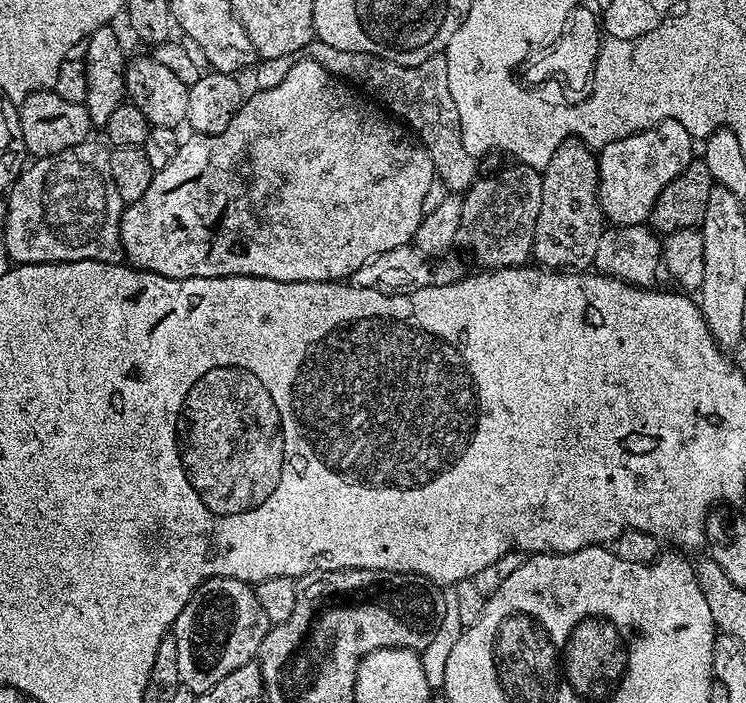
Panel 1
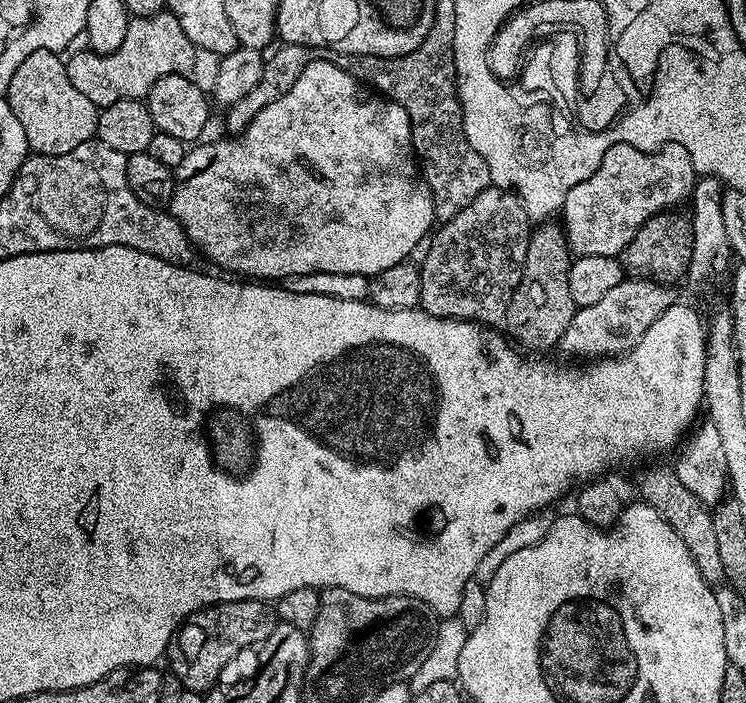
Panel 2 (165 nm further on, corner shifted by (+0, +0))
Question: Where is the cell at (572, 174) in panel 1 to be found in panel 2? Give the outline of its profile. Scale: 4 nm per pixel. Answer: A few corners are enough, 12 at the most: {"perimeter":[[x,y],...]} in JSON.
{"perimeter":[[541,223],[503,319],[532,354],[555,349],[577,309],[574,257],[559,223]]}

